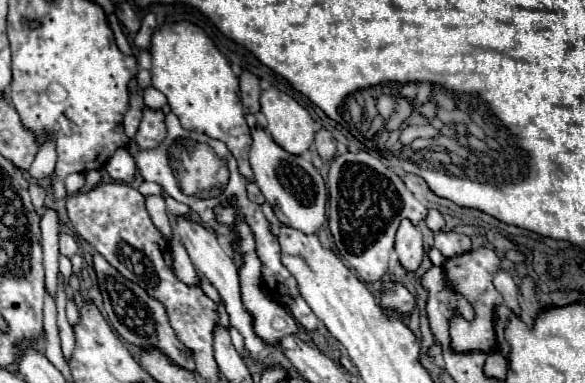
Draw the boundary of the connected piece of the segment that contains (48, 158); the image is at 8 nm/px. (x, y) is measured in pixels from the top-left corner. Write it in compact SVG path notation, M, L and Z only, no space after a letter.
M45 143L39 149L39 153L37 153L37 157L35 157L35 161L33 161L31 169L29 169L31 177L47 179L55 169L55 161L57 161L57 151L55 151L53 143Z

